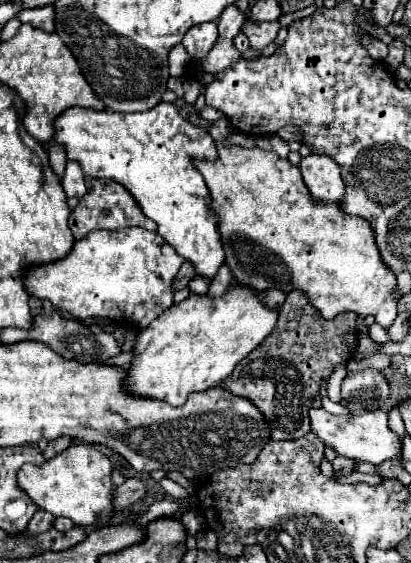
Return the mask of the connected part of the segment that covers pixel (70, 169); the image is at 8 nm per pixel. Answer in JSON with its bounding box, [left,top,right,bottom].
[61,162,87,198]

